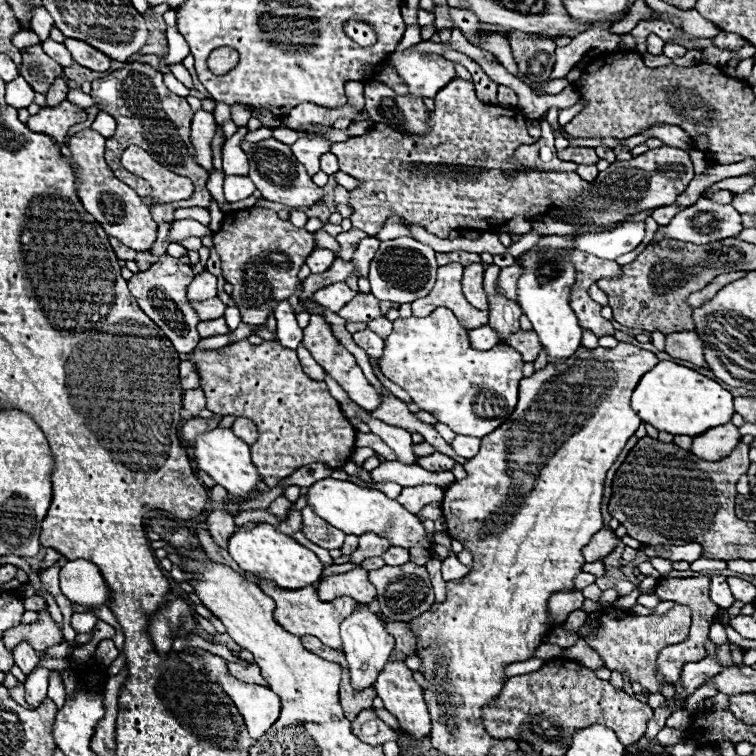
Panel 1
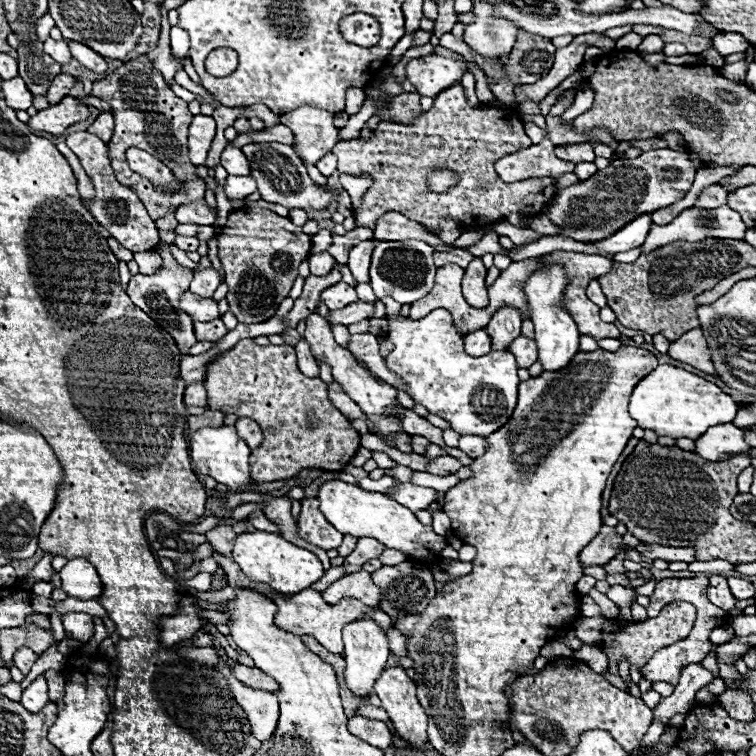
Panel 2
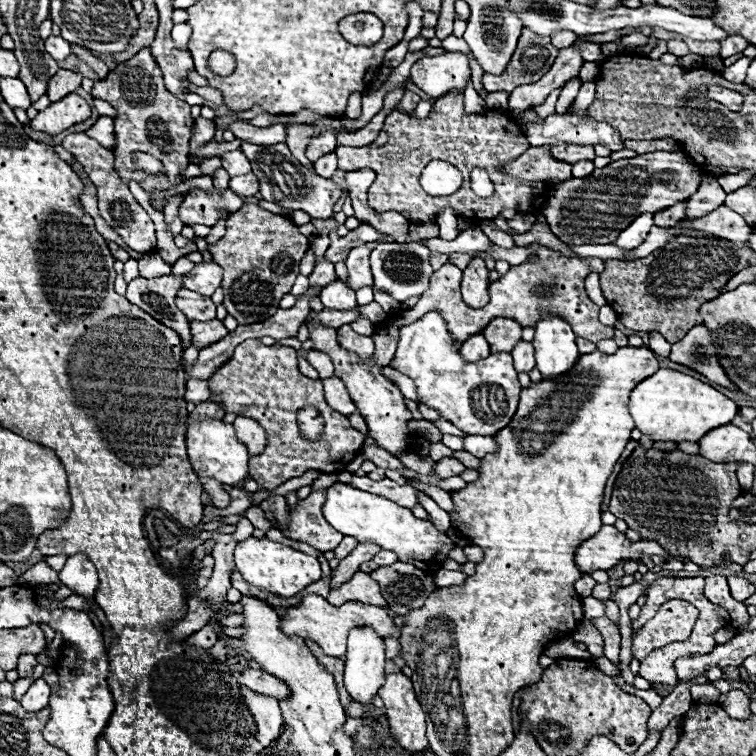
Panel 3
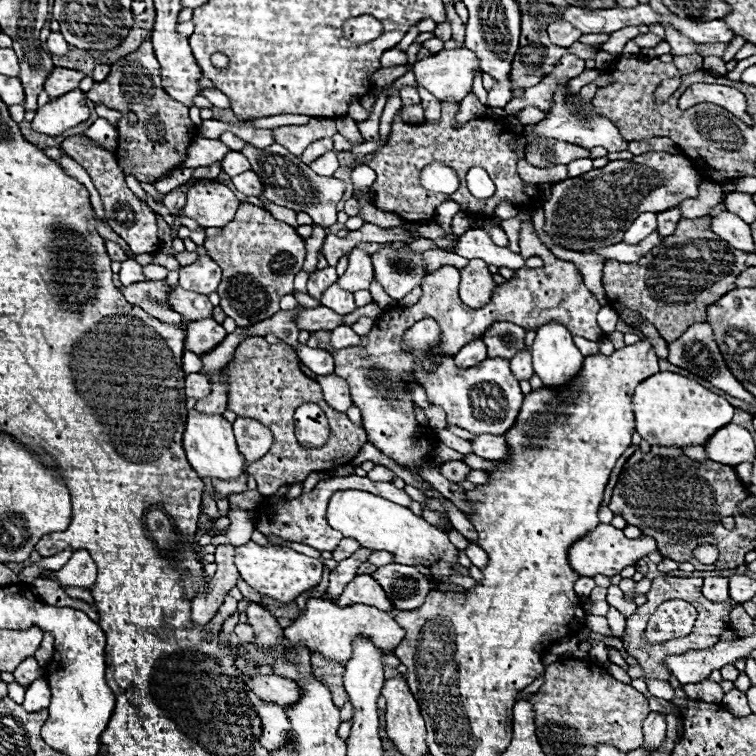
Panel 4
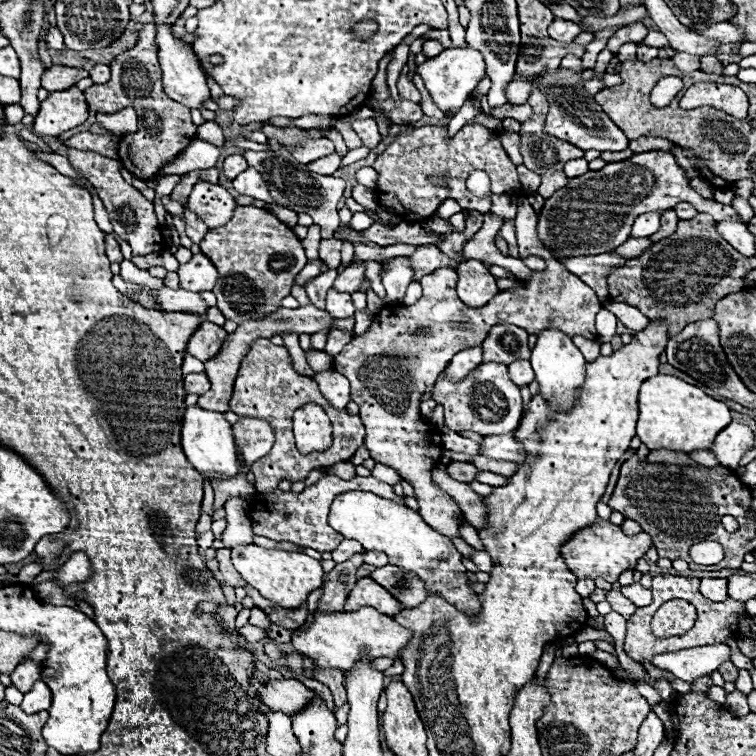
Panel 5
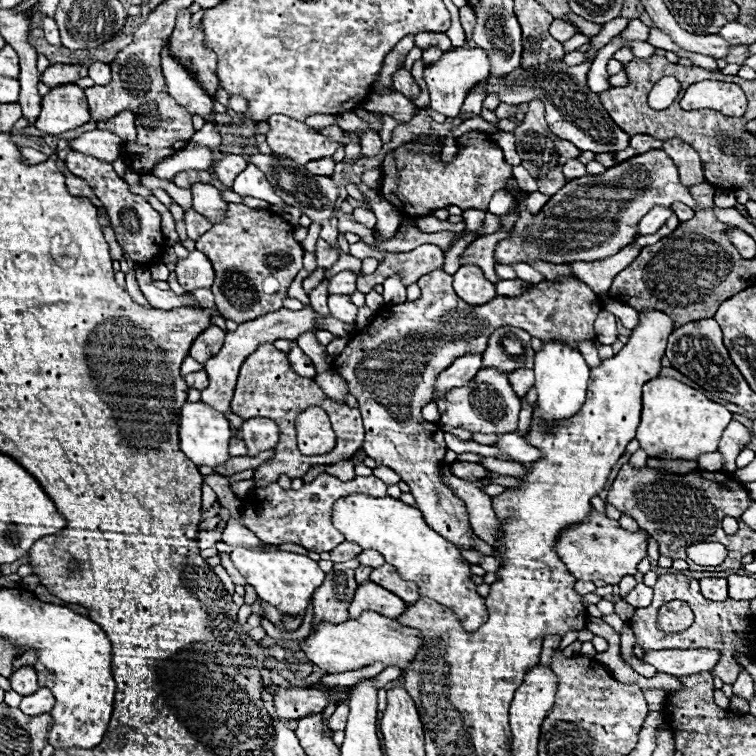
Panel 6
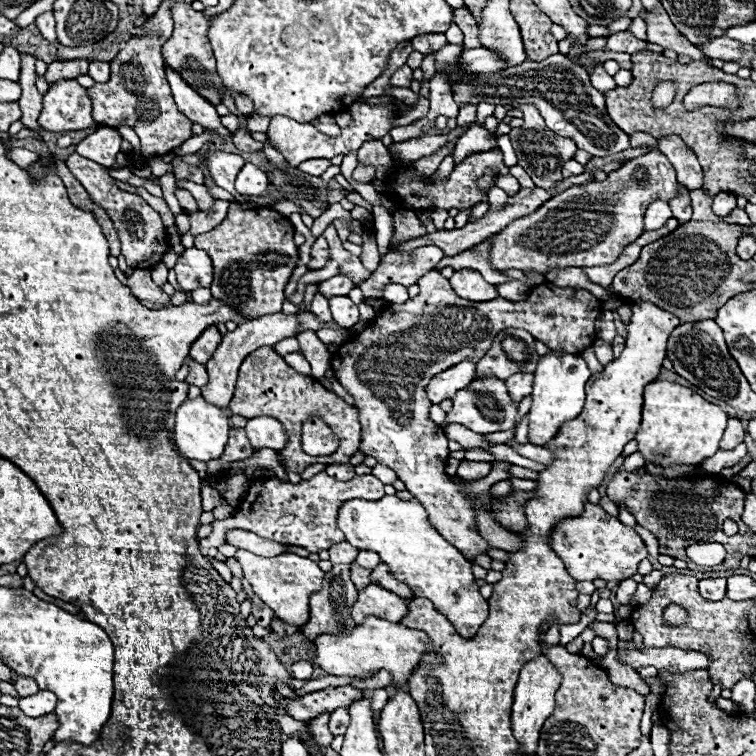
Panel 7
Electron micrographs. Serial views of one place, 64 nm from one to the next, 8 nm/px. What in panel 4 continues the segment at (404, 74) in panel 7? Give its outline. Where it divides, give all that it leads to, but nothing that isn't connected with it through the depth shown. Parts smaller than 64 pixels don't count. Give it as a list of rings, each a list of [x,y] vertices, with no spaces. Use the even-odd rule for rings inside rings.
[[[402,86],[400,90],[400,96],[402,96],[402,104],[418,104],[420,102],[420,96],[418,96],[418,90],[414,86]]]

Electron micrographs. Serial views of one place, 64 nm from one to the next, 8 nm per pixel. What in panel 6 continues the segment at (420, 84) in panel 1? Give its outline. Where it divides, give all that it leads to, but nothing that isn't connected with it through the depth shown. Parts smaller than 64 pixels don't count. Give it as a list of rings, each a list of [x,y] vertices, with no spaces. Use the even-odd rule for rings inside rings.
[[[454,48],[450,52],[444,52],[436,64],[424,70],[430,96],[430,108],[448,118],[456,118],[460,114],[460,106],[466,98],[466,92],[476,82],[484,80],[488,74],[490,74],[490,60],[486,58],[486,52],[482,52],[482,48]]]

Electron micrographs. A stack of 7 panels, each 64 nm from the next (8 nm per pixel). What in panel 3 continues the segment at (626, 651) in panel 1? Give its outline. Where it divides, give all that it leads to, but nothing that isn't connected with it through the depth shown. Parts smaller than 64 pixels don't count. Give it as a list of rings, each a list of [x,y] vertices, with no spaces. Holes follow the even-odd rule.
[[[668,600],[654,618],[632,636],[632,656],[642,660],[652,650],[676,640],[686,640],[698,618],[698,610],[684,600]]]

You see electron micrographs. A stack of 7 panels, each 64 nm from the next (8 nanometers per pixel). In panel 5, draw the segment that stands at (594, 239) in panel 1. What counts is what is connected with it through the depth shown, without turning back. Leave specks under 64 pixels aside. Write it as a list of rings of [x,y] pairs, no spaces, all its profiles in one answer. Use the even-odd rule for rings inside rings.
[[[646,212],[646,214],[638,216],[638,220],[632,226],[632,234],[630,236],[634,236],[634,238],[652,236],[660,228],[660,218],[662,218],[662,212]]]

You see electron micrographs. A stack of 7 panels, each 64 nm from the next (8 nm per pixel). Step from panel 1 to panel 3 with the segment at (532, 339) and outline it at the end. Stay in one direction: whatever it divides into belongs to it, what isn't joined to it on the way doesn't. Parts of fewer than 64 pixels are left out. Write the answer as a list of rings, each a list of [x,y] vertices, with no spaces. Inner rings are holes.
[[[520,340],[516,344],[516,348],[512,350],[512,358],[514,358],[514,368],[516,368],[518,374],[520,372],[528,374],[536,364],[534,362],[534,348],[532,348],[530,342],[524,342],[524,340]]]

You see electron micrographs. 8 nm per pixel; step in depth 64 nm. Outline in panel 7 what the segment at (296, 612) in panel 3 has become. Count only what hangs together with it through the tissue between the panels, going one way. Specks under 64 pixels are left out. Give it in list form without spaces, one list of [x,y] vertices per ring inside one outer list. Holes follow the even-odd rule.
[[[368,616],[364,624],[356,626],[352,632],[342,632],[338,636],[322,634],[318,636],[312,648],[316,652],[316,664],[324,668],[328,674],[368,680],[376,676],[380,670],[388,670],[392,674],[394,686],[406,684],[414,668],[418,668],[424,652],[436,652],[434,644],[424,632],[376,616]]]

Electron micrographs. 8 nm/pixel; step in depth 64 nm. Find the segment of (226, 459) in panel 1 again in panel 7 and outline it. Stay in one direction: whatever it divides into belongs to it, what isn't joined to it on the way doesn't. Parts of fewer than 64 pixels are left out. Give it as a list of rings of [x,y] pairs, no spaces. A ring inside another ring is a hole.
[[[202,396],[194,398],[194,400],[186,400],[178,410],[176,410],[176,420],[174,420],[174,448],[186,456],[186,458],[194,458],[194,460],[214,460],[220,458],[224,452],[224,446],[228,442],[228,418],[224,416],[222,408],[206,402]]]

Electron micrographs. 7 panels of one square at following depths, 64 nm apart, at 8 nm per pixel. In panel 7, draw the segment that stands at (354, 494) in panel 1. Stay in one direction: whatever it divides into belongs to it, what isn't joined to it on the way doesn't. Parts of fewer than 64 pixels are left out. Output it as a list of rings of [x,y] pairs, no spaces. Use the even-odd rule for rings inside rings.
[[[384,496],[376,502],[358,498],[348,500],[340,506],[338,528],[354,548],[376,552],[380,560],[390,566],[394,576],[412,588],[416,598],[432,600],[438,612],[454,622],[460,636],[476,636],[478,628],[486,622],[488,600],[482,598],[480,586],[472,576],[472,562],[432,528],[428,514],[416,498],[400,500],[396,496]]]

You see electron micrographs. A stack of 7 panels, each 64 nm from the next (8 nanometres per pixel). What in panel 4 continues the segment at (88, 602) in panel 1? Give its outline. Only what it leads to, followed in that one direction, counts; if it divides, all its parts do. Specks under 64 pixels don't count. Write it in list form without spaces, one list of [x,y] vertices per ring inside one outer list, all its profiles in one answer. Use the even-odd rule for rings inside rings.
[[[76,550],[72,558],[53,574],[62,586],[90,588],[90,584],[96,582],[96,564],[86,550]]]

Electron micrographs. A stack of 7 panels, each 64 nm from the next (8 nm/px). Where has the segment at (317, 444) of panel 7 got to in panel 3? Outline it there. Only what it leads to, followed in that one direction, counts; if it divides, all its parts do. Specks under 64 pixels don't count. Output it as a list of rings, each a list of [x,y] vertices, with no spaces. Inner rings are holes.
[[[302,410],[298,414],[298,426],[302,428],[302,436],[308,440],[316,440],[322,436],[322,416],[318,410]]]

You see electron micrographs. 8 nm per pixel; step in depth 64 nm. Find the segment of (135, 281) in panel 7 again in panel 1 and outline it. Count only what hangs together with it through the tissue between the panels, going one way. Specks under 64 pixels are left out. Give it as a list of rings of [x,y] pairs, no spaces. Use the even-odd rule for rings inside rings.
[[[220,298],[214,300],[190,300],[190,306],[194,308],[194,312],[198,312],[200,320],[214,320],[218,316],[224,316],[224,304],[220,302]]]

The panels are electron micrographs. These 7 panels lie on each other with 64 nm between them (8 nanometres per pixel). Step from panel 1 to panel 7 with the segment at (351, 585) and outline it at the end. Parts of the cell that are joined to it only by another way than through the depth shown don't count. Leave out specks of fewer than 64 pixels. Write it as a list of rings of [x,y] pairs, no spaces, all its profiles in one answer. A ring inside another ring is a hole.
[[[370,584],[368,588],[360,590],[358,602],[352,608],[352,618],[356,624],[362,624],[366,616],[382,616],[390,622],[400,622],[402,616],[408,612],[408,602],[400,596],[394,596],[392,592],[386,592],[384,588],[378,588],[376,584]]]

